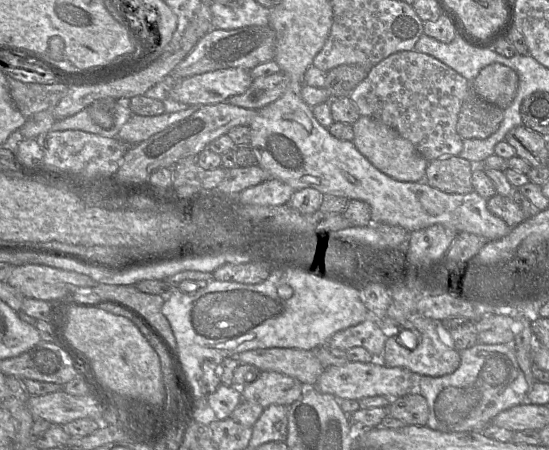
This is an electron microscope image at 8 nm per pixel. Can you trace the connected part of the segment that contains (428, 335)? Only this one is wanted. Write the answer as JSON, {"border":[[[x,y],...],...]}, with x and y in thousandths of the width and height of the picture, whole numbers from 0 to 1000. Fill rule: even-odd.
{"border":[[[761,698],[747,709],[743,733],[756,740],[756,751],[741,764],[727,751],[729,729],[707,729],[694,804],[707,816],[732,816],[756,833],[803,838],[829,827],[838,813],[838,782],[827,773],[821,742],[807,724],[805,713],[789,711]]]}

